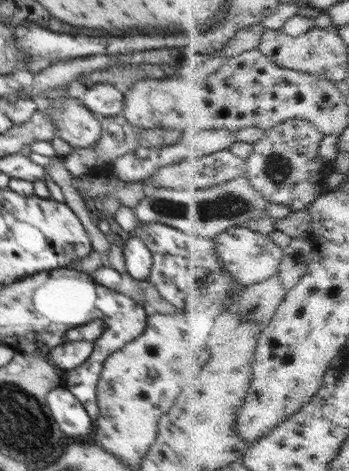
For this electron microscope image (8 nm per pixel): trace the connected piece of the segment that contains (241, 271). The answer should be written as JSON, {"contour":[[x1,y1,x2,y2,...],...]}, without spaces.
{"contour":[[232,227,217,239,218,253,224,259,235,279,244,285,270,281,281,273,282,260,286,249,274,242,274,236,262,234,248,227]]}

